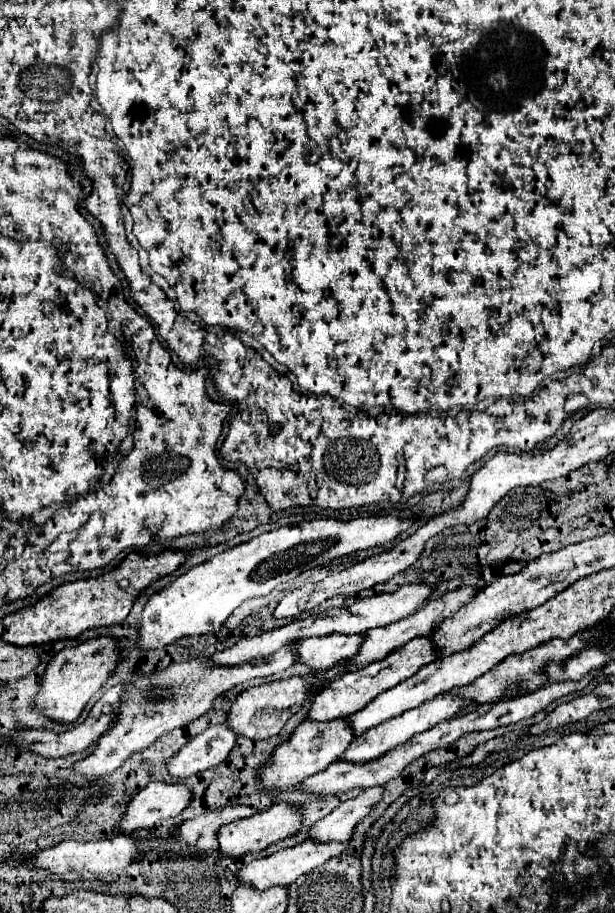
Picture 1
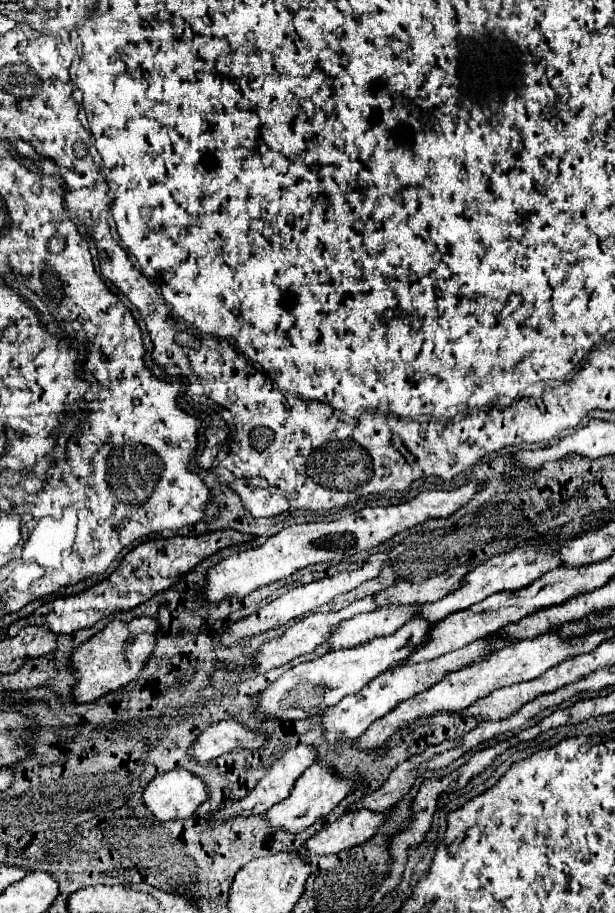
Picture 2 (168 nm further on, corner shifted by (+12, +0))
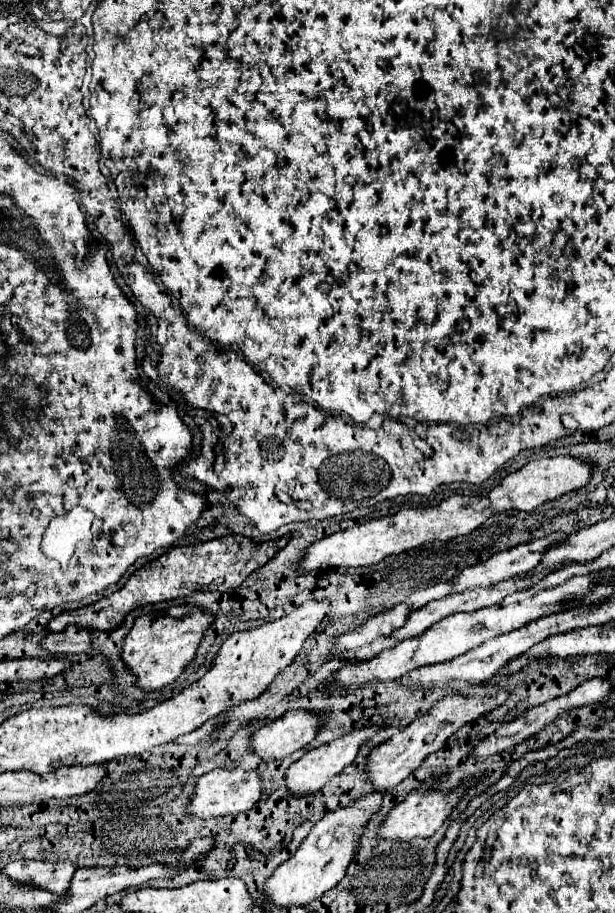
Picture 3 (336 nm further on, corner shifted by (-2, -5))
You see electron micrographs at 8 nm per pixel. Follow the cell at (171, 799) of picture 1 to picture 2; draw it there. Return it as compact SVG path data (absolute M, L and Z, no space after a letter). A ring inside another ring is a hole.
M184 769L156 775L142 791L146 809L158 821L188 819L206 797L204 781Z

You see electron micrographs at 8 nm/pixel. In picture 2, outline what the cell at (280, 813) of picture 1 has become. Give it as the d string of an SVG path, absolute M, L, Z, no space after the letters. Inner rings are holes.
M314 763L296 779L292 793L286 799L282 799L280 803L276 803L272 809L266 811L266 823L268 823L270 831L280 831L282 829L286 833L302 833L314 821L328 815L352 791L352 787L354 787L352 783L332 775L330 769Z

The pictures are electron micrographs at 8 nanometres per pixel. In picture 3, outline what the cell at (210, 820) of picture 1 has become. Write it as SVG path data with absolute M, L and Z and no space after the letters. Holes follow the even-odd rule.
M364 726L360 730L354 730L350 734L344 734L340 736L338 740L326 744L326 746L320 746L320 748L314 748L314 750L308 750L298 762L290 764L288 768L288 788L294 792L294 794L306 794L306 792L316 792L320 790L332 776L340 774L346 766L350 766L360 750L360 746L364 746L366 742L370 742L370 738L380 730L380 726Z

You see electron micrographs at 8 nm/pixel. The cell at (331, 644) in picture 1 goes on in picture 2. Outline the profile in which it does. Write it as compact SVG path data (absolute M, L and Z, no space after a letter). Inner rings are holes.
M406 605L406 607L396 607L396 609L378 609L372 613L354 615L330 629L326 645L332 651L364 645L376 637L394 633L400 625L404 625L412 617L414 611L416 607Z

